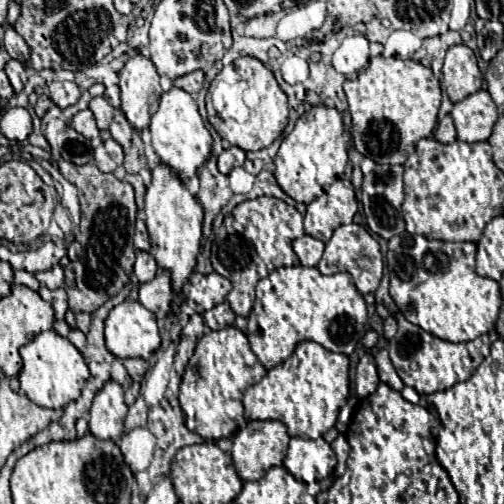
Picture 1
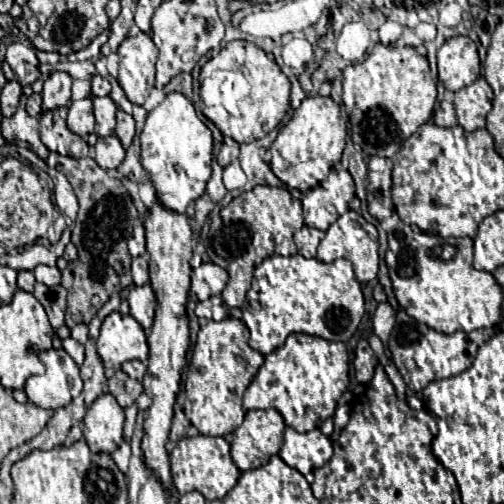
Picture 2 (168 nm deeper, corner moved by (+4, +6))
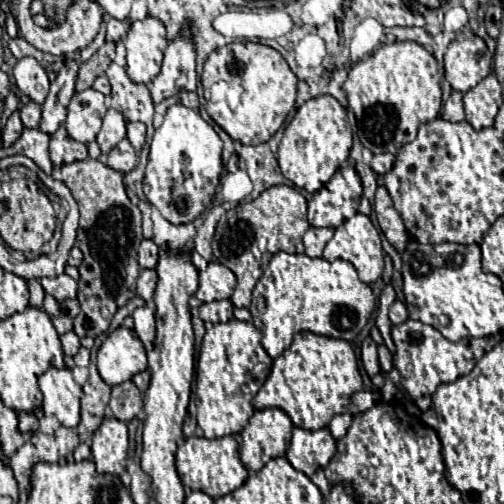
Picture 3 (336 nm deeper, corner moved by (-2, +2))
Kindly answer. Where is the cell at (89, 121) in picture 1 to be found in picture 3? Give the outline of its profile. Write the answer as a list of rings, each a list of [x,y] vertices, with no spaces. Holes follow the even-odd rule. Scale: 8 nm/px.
[[[93,88],[85,92],[77,92],[67,106],[65,128],[69,136],[83,144],[93,142],[101,128],[101,120],[105,112],[107,112],[107,102],[101,92]]]

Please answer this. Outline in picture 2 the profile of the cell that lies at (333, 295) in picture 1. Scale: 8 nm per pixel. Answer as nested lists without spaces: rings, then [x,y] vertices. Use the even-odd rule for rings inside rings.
[[[301,254],[269,256],[255,268],[253,284],[241,312],[251,332],[249,346],[267,356],[283,346],[285,338],[293,332],[347,342],[365,314],[365,299],[362,285],[355,280],[353,268],[345,258],[325,264],[317,258],[303,258]]]

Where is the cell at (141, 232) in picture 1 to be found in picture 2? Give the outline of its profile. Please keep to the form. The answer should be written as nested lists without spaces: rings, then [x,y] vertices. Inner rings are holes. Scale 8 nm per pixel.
[[[141,222],[135,224],[133,236],[131,236],[131,240],[129,240],[129,252],[131,252],[133,258],[145,254],[145,230],[143,230],[143,224],[141,224]]]

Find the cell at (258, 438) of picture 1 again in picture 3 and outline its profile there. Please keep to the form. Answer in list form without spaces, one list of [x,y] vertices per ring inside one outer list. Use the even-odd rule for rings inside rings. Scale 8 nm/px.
[[[279,408],[255,410],[241,432],[241,462],[247,470],[261,470],[269,460],[285,456],[291,440],[291,418]]]

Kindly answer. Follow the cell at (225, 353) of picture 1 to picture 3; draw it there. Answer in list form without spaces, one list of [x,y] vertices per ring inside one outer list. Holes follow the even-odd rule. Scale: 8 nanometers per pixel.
[[[229,320],[225,324],[215,324],[207,330],[199,362],[197,362],[197,390],[188,408],[196,408],[195,419],[203,430],[205,438],[223,438],[239,434],[249,418],[253,416],[251,400],[263,386],[269,370],[271,356],[261,346],[261,332],[253,326],[253,322]]]

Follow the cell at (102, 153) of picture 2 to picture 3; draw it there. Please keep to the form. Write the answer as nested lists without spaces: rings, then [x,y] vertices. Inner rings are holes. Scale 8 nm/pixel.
[[[123,138],[109,154],[107,154],[107,166],[121,172],[121,174],[127,174],[131,172],[135,166],[137,166],[137,156],[135,156],[135,150],[131,148],[129,140]]]

